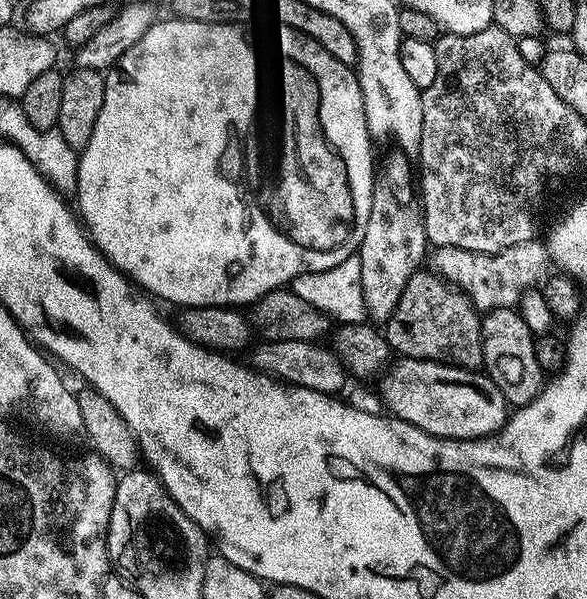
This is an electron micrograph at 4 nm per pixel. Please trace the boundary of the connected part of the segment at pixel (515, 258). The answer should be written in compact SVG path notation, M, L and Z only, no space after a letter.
M535 239L528 243L520 243L499 253L477 253L454 247L437 247L432 253L432 261L434 257L432 267L439 276L454 282L468 294L475 309L479 311L513 309L521 300L523 293L533 290L537 286L534 284L547 276L548 249L543 242L541 245L540 241Z

